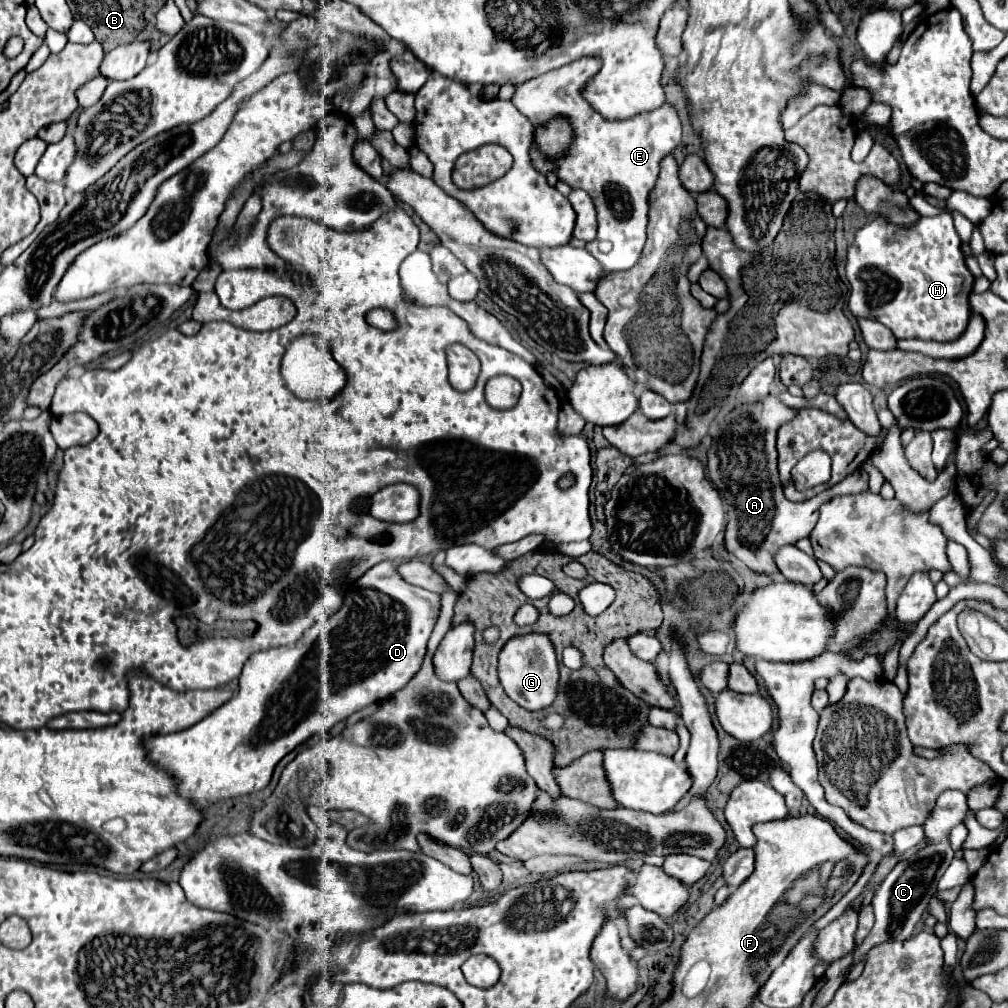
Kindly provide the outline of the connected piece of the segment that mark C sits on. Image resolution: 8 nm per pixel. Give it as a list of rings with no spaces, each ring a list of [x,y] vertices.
[[[945,790],[943,794],[939,794],[939,798],[935,802],[935,808],[931,810],[931,814],[927,816],[925,826],[923,826],[925,836],[929,838],[927,846],[917,850],[909,860],[901,860],[893,868],[893,872],[879,884],[879,888],[875,892],[875,898],[873,898],[875,926],[873,926],[871,934],[863,940],[863,944],[853,950],[855,964],[875,944],[881,944],[881,942],[887,942],[887,940],[907,940],[915,932],[915,926],[923,920],[925,906],[927,906],[929,898],[937,892],[935,884],[939,882],[939,876],[943,876],[943,872],[947,870],[947,866],[951,864],[951,860],[955,856],[955,852],[949,844],[949,832],[951,832],[951,828],[961,824],[967,816],[965,814],[967,812],[965,798],[967,796],[959,790]]]

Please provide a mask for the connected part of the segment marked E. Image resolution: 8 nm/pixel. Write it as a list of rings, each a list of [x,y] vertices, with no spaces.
[[[599,56],[579,58],[567,66],[561,66],[559,70],[551,70],[543,76],[537,76],[535,80],[529,80],[527,84],[521,84],[515,92],[515,96],[511,98],[511,102],[523,116],[527,116],[531,120],[533,128],[545,126],[547,120],[551,120],[555,116],[569,120],[569,124],[573,128],[573,142],[569,144],[567,152],[563,152],[563,156],[551,160],[551,156],[541,152],[541,148],[533,140],[531,150],[529,150],[531,164],[535,166],[537,172],[541,172],[545,176],[549,172],[555,172],[559,180],[563,180],[571,188],[581,188],[591,196],[595,210],[597,210],[599,232],[597,232],[597,238],[585,246],[585,250],[603,266],[603,272],[619,272],[619,270],[627,270],[627,268],[635,266],[635,262],[641,256],[641,250],[645,244],[645,226],[647,226],[647,198],[649,198],[651,188],[655,186],[657,176],[659,176],[661,160],[665,156],[669,156],[681,142],[681,122],[679,122],[675,108],[669,102],[665,102],[657,110],[641,112],[627,120],[605,120],[583,98],[583,90],[585,90],[587,82],[595,74],[599,74],[599,70],[601,70]]]

